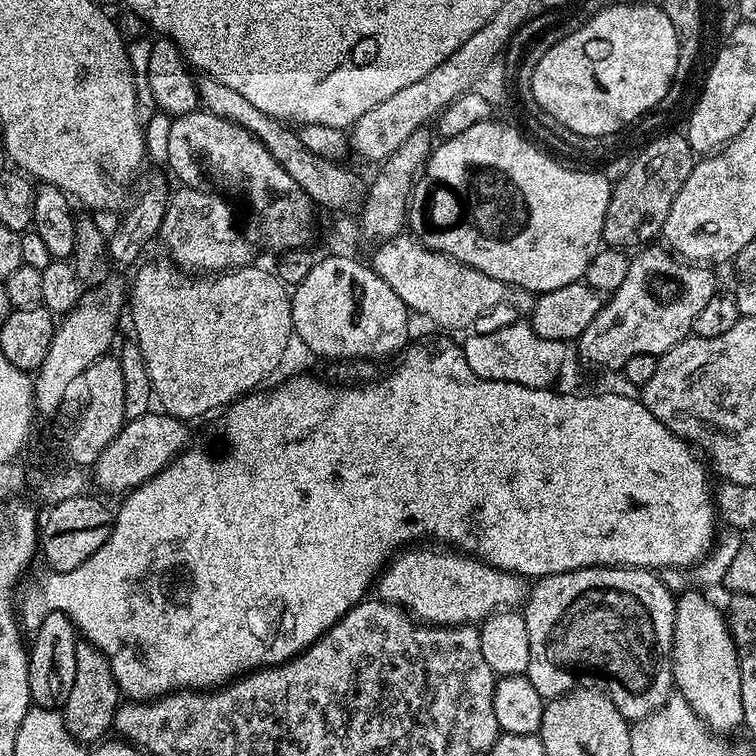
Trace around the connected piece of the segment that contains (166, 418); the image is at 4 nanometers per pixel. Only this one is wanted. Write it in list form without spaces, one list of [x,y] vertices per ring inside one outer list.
[[[149,410],[145,416],[128,420],[123,430],[109,442],[102,454],[98,454],[95,464],[91,465],[90,476],[95,487],[97,484],[104,492],[127,494],[142,482],[154,479],[188,447],[188,428],[185,421],[156,410]]]

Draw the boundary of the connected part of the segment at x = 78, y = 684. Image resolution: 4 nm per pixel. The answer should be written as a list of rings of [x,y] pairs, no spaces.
[[[77,639],[74,660],[74,686],[63,704],[62,715],[72,737],[85,746],[92,746],[103,741],[113,731],[116,709],[122,703],[122,693],[116,684],[114,672],[110,670],[106,654],[102,654],[102,650],[95,648],[90,641]]]

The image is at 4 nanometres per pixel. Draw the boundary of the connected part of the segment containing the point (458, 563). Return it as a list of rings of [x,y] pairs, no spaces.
[[[424,546],[405,547],[389,559],[378,576],[379,599],[387,604],[398,604],[417,621],[433,626],[476,626],[491,612],[516,610],[523,605],[526,599],[525,577],[491,568],[475,555],[461,554],[444,546],[420,547]]]

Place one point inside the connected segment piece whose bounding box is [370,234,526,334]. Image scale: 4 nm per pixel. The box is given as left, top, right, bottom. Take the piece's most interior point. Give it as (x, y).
(452, 294)

